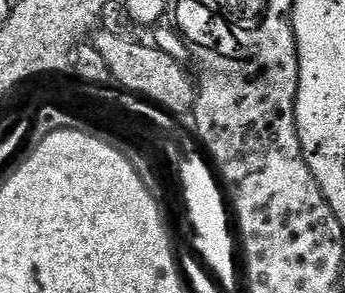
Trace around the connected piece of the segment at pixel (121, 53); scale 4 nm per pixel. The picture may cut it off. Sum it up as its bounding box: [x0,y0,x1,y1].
[92,29,196,116]

